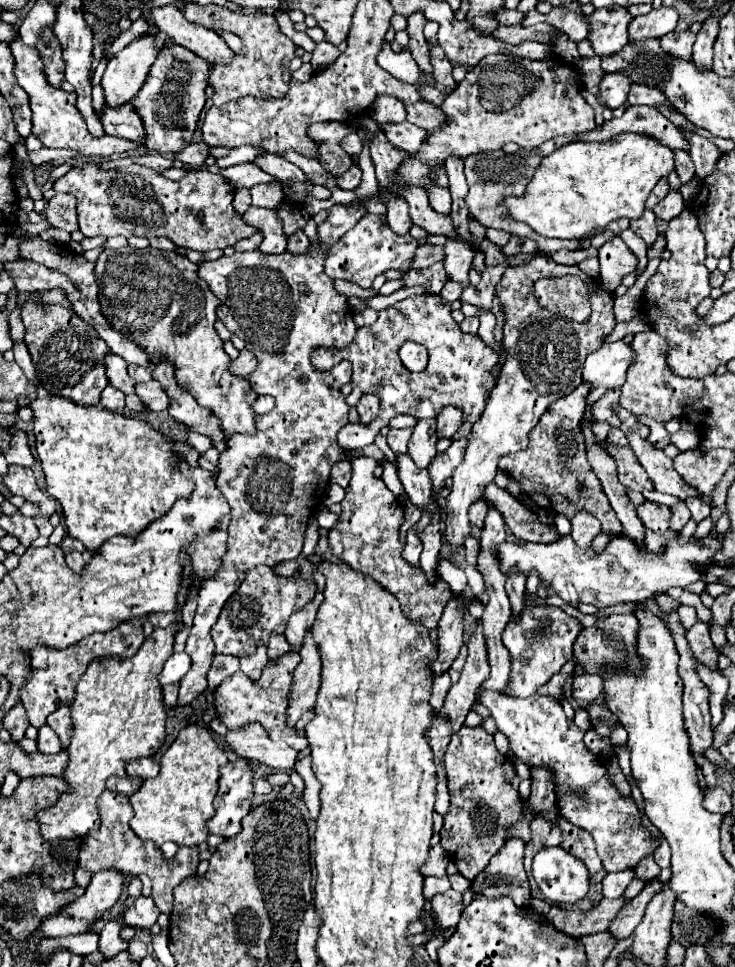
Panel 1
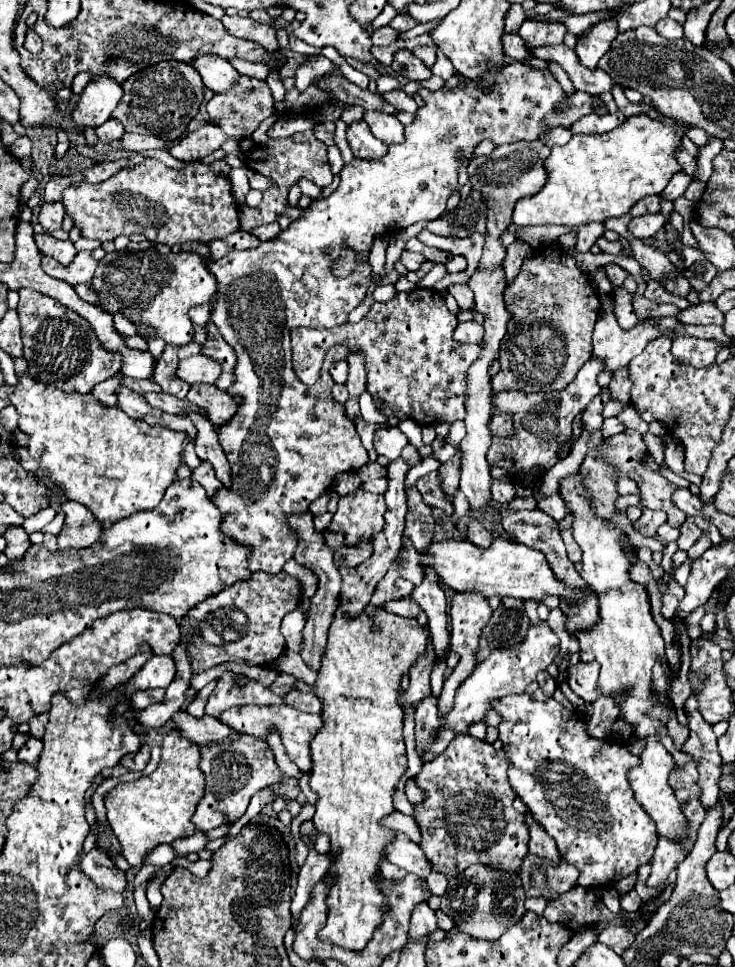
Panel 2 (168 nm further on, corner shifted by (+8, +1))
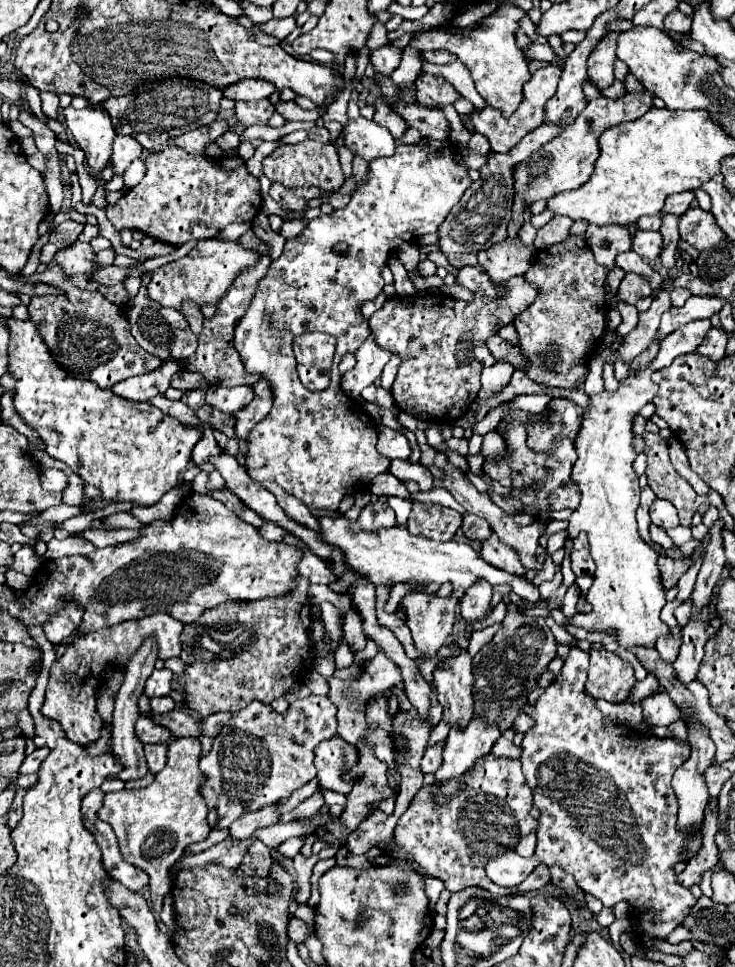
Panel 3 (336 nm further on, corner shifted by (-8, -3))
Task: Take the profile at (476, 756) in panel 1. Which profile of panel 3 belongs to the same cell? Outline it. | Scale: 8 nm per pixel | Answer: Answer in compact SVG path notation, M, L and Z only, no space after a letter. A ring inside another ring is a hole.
M492 753L484 755L484 759L476 761L476 767L468 773L468 783L464 785L464 791L456 791L456 781L444 783L444 787L422 787L396 825L396 847L414 859L416 869L440 879L452 893L472 885L486 889L494 897L500 897L500 891L542 891L550 883L550 871L546 867L536 867L536 871L514 889L496 887L494 883L488 883L488 877L484 875L484 863L488 863L488 859L514 849L524 835L538 827L538 821L530 817L532 791L526 785L520 763L508 763L508 759L494 757ZM436 791L448 791L452 803L448 803L448 807L432 807L432 795Z

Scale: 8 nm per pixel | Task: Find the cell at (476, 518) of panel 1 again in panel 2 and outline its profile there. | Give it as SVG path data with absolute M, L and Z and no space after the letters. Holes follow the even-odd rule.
M470 519L468 521L468 539L480 547L488 547L488 543L492 543L494 537L478 519Z

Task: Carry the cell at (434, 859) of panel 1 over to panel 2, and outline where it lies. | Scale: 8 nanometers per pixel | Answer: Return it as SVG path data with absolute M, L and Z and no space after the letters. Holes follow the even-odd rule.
M408 837L396 839L396 843L392 843L392 847L388 847L388 861L392 861L394 865L406 869L408 873L414 873L422 879L426 879L432 873L432 865L426 859L424 851L412 843Z

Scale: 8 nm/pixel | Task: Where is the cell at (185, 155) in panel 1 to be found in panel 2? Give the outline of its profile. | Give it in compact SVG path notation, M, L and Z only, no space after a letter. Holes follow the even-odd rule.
M202 125L196 131L186 133L178 143L174 143L170 147L170 155L180 161L186 161L186 163L200 161L202 157L216 151L226 139L228 139L228 135L224 135L224 131L220 127Z

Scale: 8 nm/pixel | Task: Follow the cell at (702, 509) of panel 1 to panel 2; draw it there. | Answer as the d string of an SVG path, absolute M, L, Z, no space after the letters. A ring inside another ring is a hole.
M686 517L686 521L680 525L680 539L678 539L678 547L680 547L680 549L684 549L684 551L688 551L700 535L702 535L702 531L696 527L694 517Z

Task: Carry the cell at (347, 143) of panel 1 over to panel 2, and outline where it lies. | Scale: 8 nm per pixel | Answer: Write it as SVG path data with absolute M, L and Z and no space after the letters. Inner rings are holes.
M324 121L324 123L316 125L316 137L318 137L320 141L324 141L326 145L334 145L334 129L336 129L334 123Z

